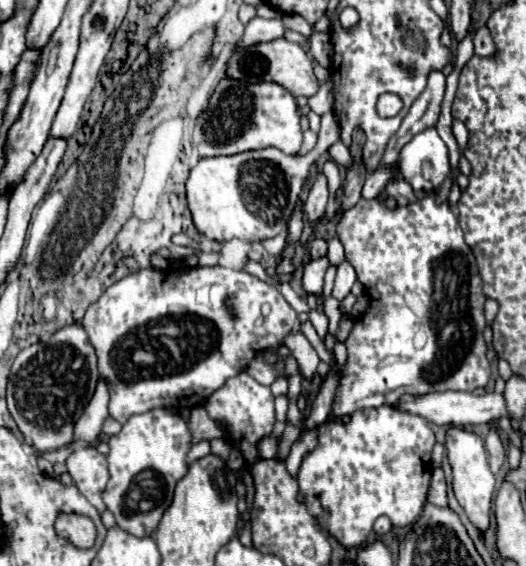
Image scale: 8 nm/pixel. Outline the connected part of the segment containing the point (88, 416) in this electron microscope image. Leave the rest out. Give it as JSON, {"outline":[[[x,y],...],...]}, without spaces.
{"outline":[[[100,379],[92,401],[84,409],[82,417],[76,421],[76,429],[74,429],[76,441],[92,443],[92,441],[98,439],[98,435],[102,431],[102,425],[104,425],[104,421],[108,417],[108,401],[110,401],[108,385],[106,385],[104,379]]]}

